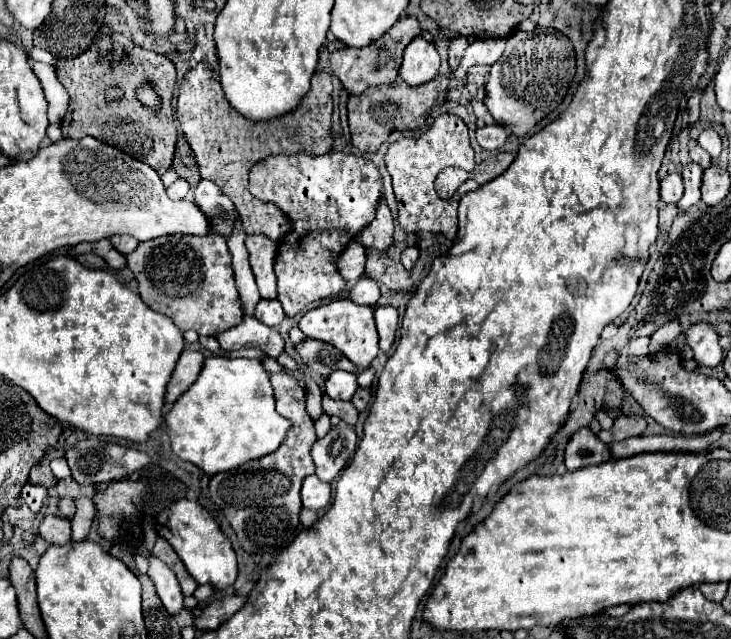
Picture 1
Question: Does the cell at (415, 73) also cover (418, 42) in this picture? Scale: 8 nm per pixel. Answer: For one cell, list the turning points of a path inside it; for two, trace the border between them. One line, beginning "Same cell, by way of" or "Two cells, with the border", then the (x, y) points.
Same cell, by way of (417, 58)

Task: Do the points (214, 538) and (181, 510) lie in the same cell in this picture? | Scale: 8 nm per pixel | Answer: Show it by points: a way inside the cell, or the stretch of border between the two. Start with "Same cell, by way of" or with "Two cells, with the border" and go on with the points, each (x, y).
Same cell, by way of (205, 532)

